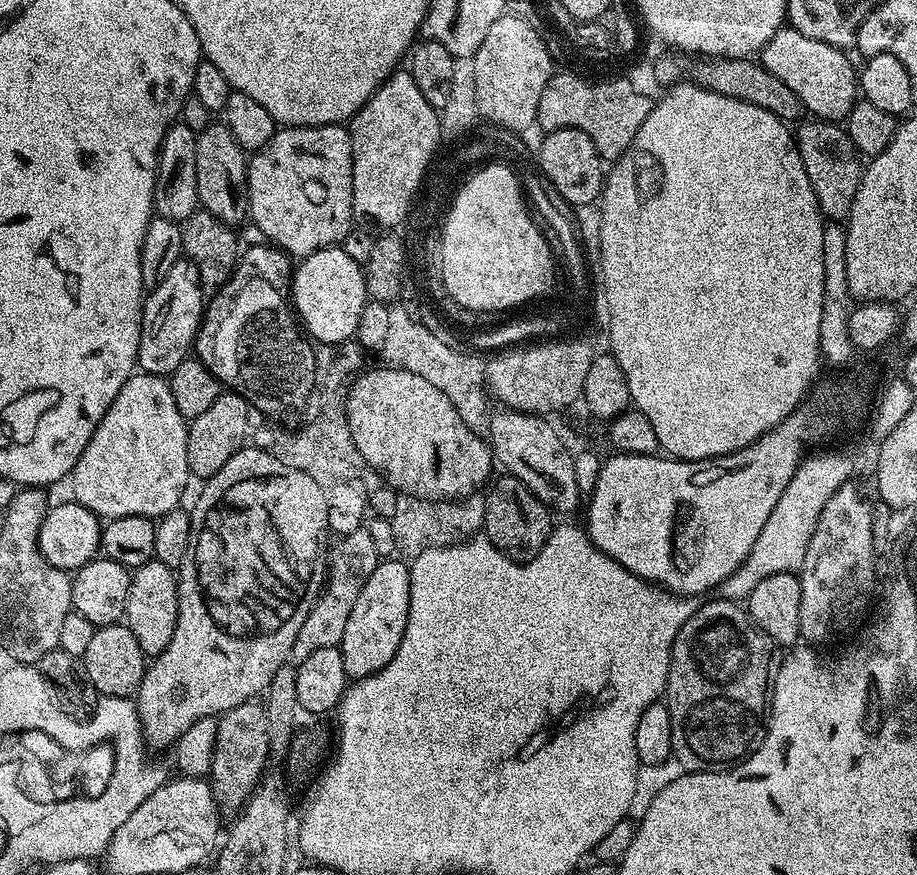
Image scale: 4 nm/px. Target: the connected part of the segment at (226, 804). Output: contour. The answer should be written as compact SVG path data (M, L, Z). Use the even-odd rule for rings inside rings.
M259 699L248 700L242 706L225 712L216 720L216 748L212 751L210 783L212 794L221 809L235 813L243 809L259 789L269 767L268 710Z

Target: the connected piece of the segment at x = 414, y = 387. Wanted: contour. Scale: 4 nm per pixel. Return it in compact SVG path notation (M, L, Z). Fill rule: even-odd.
M391 366L370 368L361 371L351 381L352 389L347 389L342 404L344 415L352 423L357 444L368 457L367 467L373 473L388 476L389 487L398 486L421 496L430 494L433 501L458 500L479 493L494 476L494 457L489 441L479 431L471 429L459 417L450 398L419 372L394 369Z

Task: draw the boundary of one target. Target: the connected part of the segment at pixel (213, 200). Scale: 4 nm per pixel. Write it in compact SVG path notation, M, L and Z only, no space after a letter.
M213 122L198 133L196 138L196 153L198 154L198 198L200 208L214 214L224 224L239 226L243 220L249 219L248 214L248 160L245 149L234 138L234 134L223 122Z

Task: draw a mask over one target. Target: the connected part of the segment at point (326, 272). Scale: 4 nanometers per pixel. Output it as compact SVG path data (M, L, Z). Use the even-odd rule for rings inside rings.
M333 246L323 248L314 254L303 257L295 265L290 289L290 300L303 330L313 341L320 344L338 344L353 339L358 330L358 318L362 315L362 306L370 299L364 285L364 269L361 264L354 262L343 247Z

